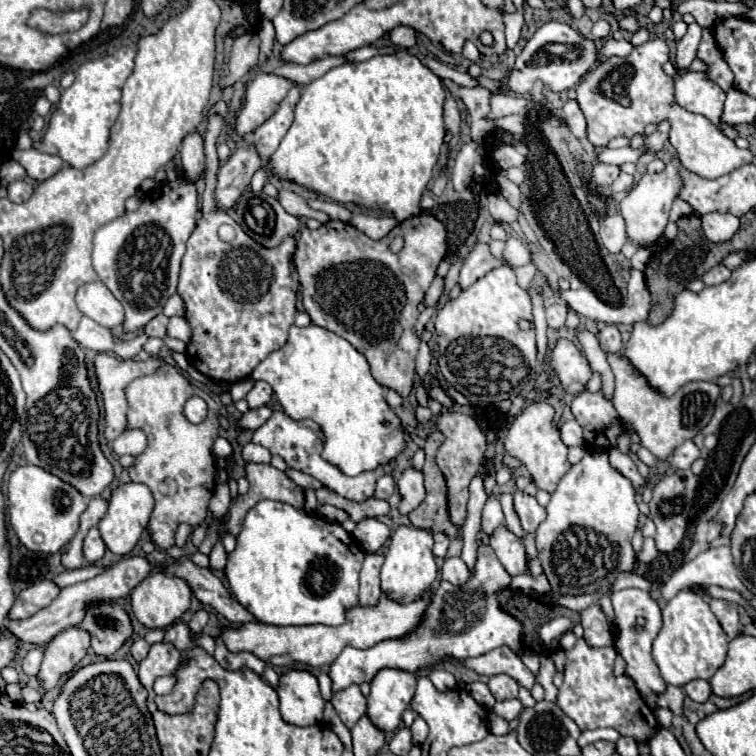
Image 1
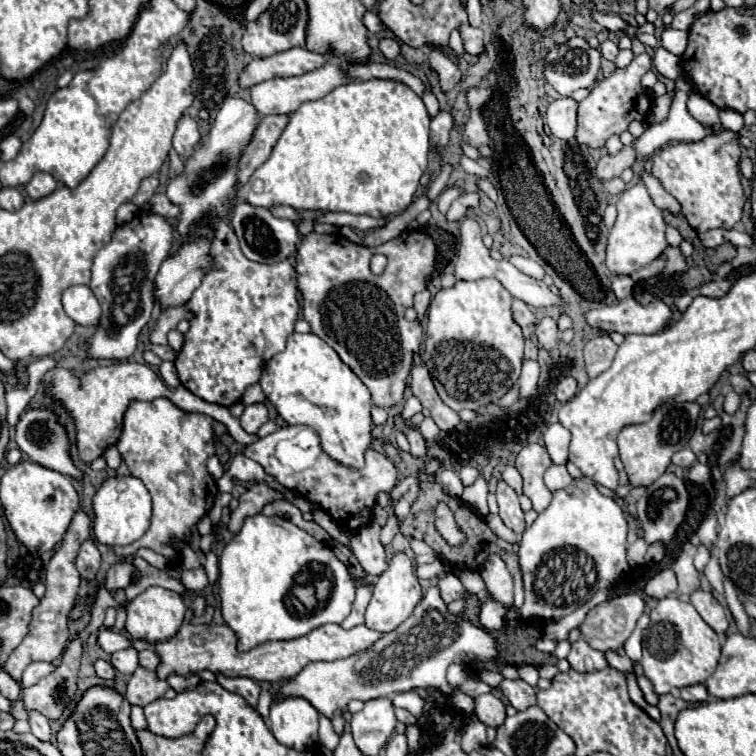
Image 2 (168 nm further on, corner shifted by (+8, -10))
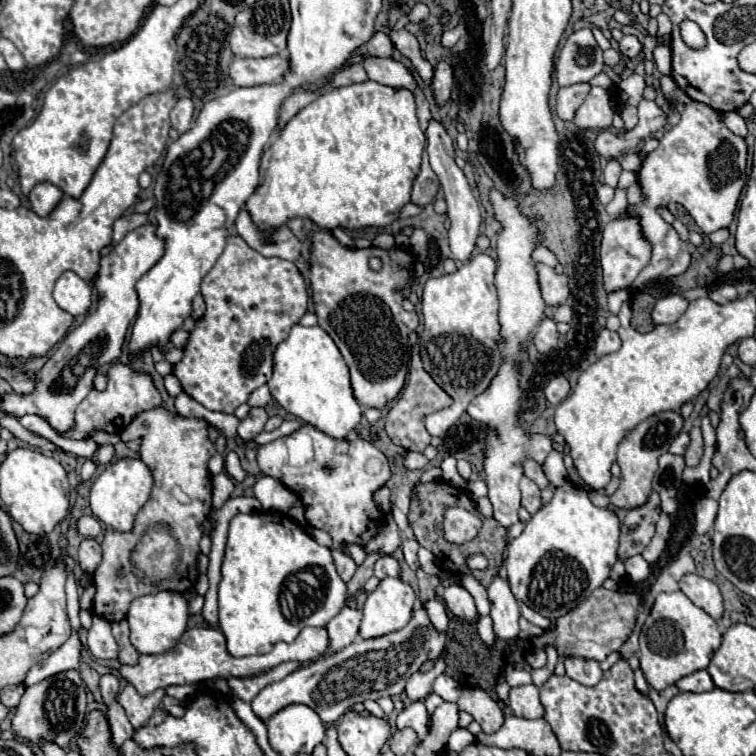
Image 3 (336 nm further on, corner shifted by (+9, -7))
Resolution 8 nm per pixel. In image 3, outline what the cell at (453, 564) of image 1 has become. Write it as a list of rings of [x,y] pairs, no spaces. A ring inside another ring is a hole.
[[[450,585],[444,589],[442,599],[446,603],[446,607],[460,619],[460,621],[468,621],[468,623],[476,623],[478,621],[478,611],[474,605],[472,595],[460,587],[460,585]]]

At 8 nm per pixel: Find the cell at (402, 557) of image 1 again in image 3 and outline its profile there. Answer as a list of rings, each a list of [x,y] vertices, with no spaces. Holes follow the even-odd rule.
[[[392,577],[380,581],[364,601],[360,637],[374,639],[406,627],[412,617],[414,599],[416,595],[406,581]]]

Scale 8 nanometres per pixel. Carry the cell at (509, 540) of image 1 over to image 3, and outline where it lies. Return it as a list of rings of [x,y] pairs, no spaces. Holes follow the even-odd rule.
[[[496,577],[490,587],[488,587],[488,595],[490,595],[490,603],[492,603],[492,623],[494,623],[494,633],[498,639],[504,641],[512,641],[518,637],[518,617],[520,617],[520,609],[518,609],[518,601],[514,599],[508,581]]]

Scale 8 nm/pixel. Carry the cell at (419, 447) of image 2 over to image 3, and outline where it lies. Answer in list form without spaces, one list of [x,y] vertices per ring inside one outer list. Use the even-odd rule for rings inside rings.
[[[406,453],[404,467],[406,469],[424,469],[428,465],[428,459],[422,453]]]

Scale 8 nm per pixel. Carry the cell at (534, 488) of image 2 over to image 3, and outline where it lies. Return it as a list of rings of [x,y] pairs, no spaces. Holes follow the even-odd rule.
[[[522,479],[520,481],[520,491],[522,491],[522,507],[528,513],[536,513],[542,507],[542,499],[540,499],[540,489],[532,479]]]

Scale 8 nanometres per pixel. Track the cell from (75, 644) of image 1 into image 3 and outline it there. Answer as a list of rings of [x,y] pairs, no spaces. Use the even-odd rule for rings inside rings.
[[[64,671],[50,679],[44,679],[38,685],[26,687],[26,693],[12,717],[12,731],[16,733],[16,737],[38,747],[42,741],[50,741],[66,749],[80,735],[84,723],[86,723],[86,683],[82,681],[78,671]]]

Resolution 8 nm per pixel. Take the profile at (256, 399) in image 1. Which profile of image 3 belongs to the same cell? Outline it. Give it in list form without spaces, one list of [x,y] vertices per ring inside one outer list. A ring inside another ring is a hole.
[[[252,407],[250,415],[248,415],[244,421],[240,421],[240,425],[238,425],[238,437],[240,437],[242,441],[252,441],[258,433],[264,431],[266,419],[268,419],[268,415],[266,415],[264,409]]]

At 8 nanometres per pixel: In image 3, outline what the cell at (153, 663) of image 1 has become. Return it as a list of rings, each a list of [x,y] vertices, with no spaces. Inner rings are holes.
[[[126,685],[120,691],[120,695],[118,695],[118,703],[124,707],[124,711],[126,711],[132,727],[140,729],[140,727],[144,727],[148,723],[148,719],[154,713],[154,709],[160,707],[162,697],[164,697],[162,689],[154,691],[148,697],[140,697],[132,685]]]

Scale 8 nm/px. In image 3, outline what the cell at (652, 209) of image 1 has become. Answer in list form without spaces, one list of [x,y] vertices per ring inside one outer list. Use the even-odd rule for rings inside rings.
[[[638,217],[612,219],[602,233],[602,247],[600,247],[600,261],[602,261],[606,293],[618,291],[618,289],[628,289],[632,285],[632,281],[638,277],[638,273],[650,261],[650,255],[652,255],[652,245],[642,237]]]

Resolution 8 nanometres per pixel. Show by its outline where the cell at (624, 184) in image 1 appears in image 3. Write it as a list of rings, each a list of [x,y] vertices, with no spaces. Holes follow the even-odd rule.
[[[608,159],[606,167],[604,167],[604,181],[606,181],[610,187],[616,187],[620,173],[622,173],[620,161],[618,161],[618,159]]]

